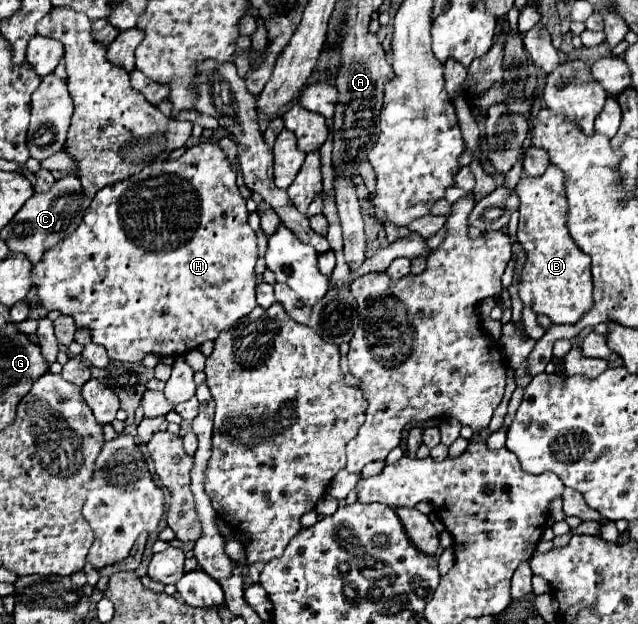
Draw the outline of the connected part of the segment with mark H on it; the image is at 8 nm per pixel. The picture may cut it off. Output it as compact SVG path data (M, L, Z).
M199 142L179 158L179 160L167 160L149 164L139 174L115 182L95 194L91 200L91 206L85 212L83 222L77 226L77 230L67 236L57 246L49 248L45 252L45 258L33 266L33 284L37 286L39 302L47 310L61 310L61 314L69 314L75 318L77 328L89 328L93 334L93 342L107 348L109 358L117 362L141 362L145 354L157 354L157 356L179 356L189 350L195 350L207 340L217 340L217 336L225 330L229 330L241 316L247 316L255 306L255 262L257 262L257 238L251 226L247 224L247 206L245 198L241 196L237 182L237 174L231 168L229 158L225 152L211 142Z

